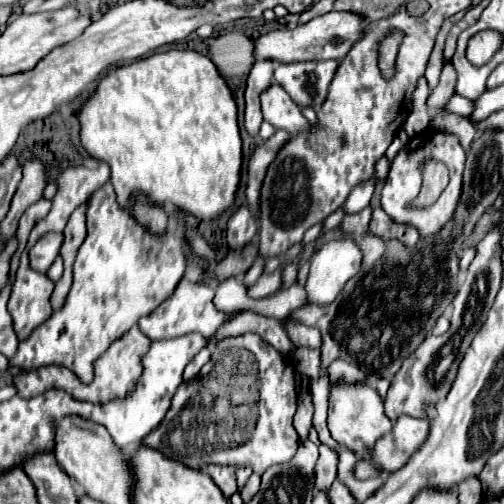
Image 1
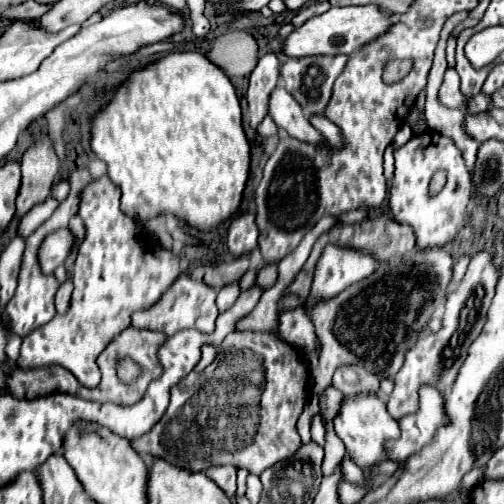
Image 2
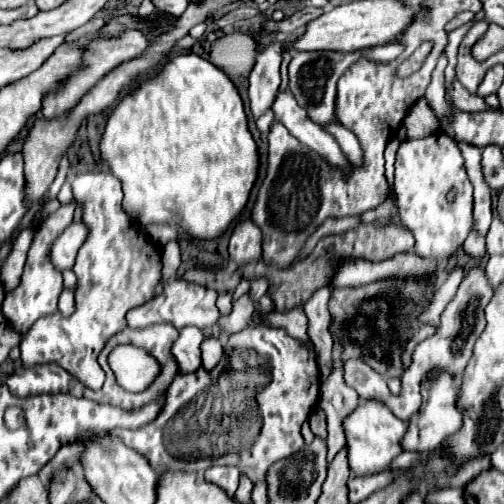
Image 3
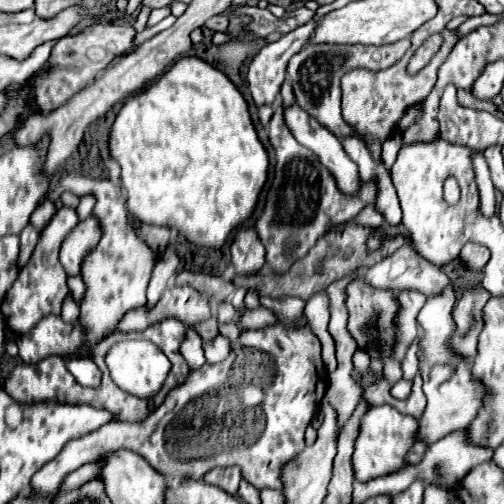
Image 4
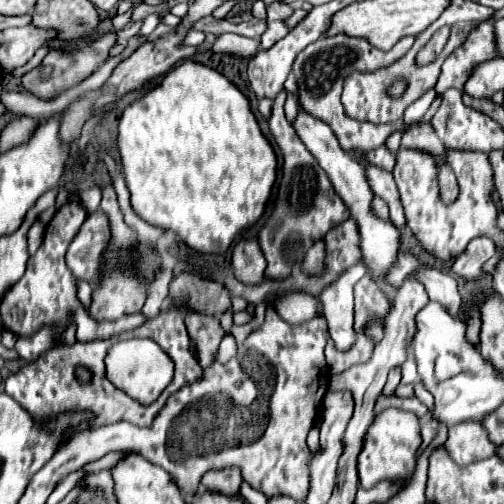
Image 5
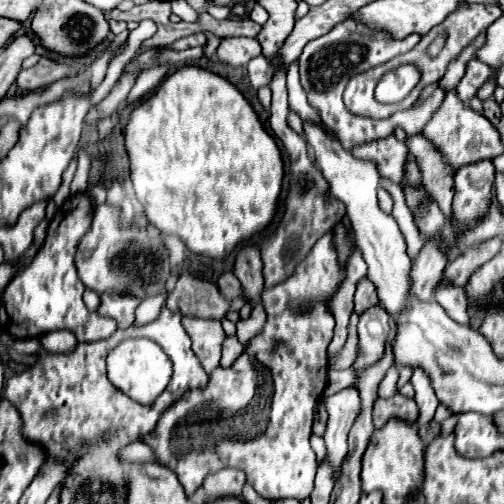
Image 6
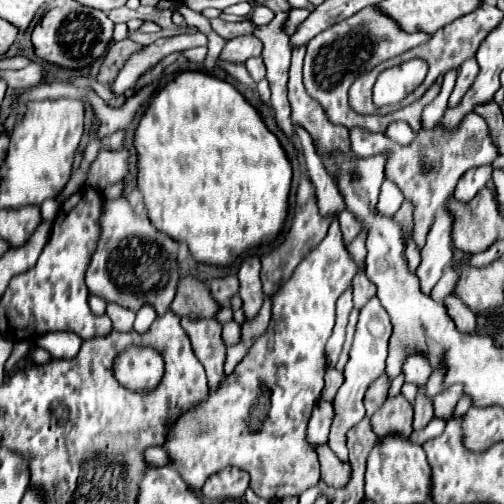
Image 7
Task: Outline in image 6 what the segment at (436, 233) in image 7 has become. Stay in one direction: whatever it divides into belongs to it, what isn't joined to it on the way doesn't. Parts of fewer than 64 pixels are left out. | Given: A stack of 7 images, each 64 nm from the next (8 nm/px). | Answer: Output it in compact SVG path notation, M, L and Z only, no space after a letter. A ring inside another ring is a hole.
M430 236L412 266L412 296L418 300L430 300L436 282L442 278L446 262L448 254L442 248L442 240L438 236Z

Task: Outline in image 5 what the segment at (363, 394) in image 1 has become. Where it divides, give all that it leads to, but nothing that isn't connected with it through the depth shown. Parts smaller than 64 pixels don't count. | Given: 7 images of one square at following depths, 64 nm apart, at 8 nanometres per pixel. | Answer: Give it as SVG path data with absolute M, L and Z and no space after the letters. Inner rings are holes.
M396 408L384 410L380 416L374 418L364 438L364 448L358 456L360 486L368 490L376 486L380 480L388 480L392 484L402 482L402 486L406 486L412 480L412 474L416 470L416 458L418 458L420 444L422 444L420 420L416 416L412 416L410 412L396 410Z

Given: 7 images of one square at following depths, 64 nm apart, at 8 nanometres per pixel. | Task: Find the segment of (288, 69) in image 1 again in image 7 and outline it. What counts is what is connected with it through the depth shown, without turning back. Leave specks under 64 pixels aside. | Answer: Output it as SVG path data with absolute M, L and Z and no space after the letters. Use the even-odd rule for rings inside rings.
M370 4L362 10L358 10L354 16L322 30L318 36L314 36L308 42L308 50L306 50L306 58L304 58L304 86L306 86L308 94L322 104L322 108L326 110L332 124L344 124L346 128L362 126L372 132L384 132L390 122L404 120L416 132L416 128L420 128L420 112L422 112L424 104L430 104L440 94L440 82L434 82L434 90L428 90L414 104L404 106L402 110L386 114L386 116L362 116L362 114L354 112L348 104L348 88L360 74L372 70L380 62L394 58L396 54L402 54L402 52L406 52L418 44L424 44L428 40L430 40L430 34L404 32L396 20L392 20L378 8L378 4Z

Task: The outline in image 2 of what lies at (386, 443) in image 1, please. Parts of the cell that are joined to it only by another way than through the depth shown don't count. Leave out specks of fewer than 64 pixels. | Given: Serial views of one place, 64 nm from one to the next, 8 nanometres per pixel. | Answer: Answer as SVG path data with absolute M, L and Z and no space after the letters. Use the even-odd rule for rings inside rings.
M434 390L434 396L420 396L420 408L416 414L408 414L400 420L402 436L400 440L392 440L388 444L388 456L390 460L404 462L408 456L420 452L426 444L430 444L444 424L448 426L448 414L444 412L444 394Z

